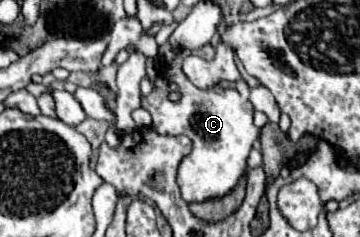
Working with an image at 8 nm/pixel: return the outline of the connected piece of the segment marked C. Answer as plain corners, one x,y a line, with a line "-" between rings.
206,44
198,52
182,50
180,56
174,60
172,76
184,92
184,96
178,104
168,100
168,94
166,94
168,74
162,72
156,82
158,88
148,98
142,98
142,106
152,116
152,130
160,132
162,136
166,132
180,132
192,140
194,148
192,148
190,156
186,156
178,168
178,186
180,186
182,198
188,204
192,204
192,202
220,200
236,188
240,178
246,174
246,168
248,168
246,160
252,150
252,142
258,138
260,130
252,122
254,106
250,106
250,100
248,100
250,88
246,86
246,82
236,82
236,84
226,82
222,86
216,86
210,92
198,90
182,72
182,60
188,54
198,54
204,60
212,60
214,48
210,44

